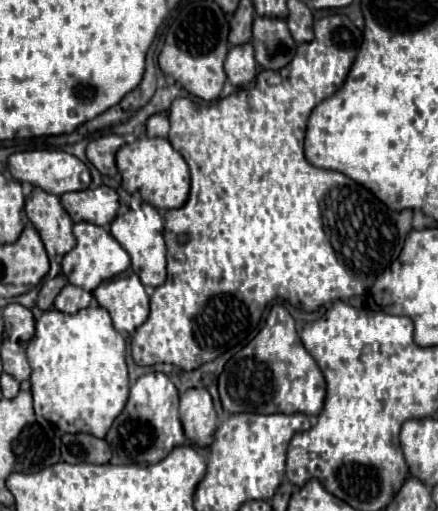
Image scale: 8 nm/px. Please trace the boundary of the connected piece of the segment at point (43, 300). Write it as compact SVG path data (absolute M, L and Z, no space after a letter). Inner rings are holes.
M57 276L53 280L45 280L39 294L37 294L37 308L39 310L49 310L53 306L55 296L61 292L61 288L65 286L65 278Z

